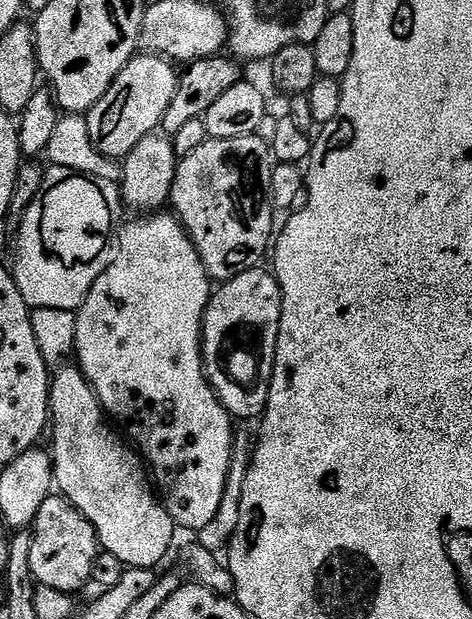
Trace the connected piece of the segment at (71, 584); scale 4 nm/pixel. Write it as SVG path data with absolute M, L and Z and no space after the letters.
M61 495L49 496L38 511L32 532L31 571L41 586L71 594L89 582L100 546L95 528L76 506Z

